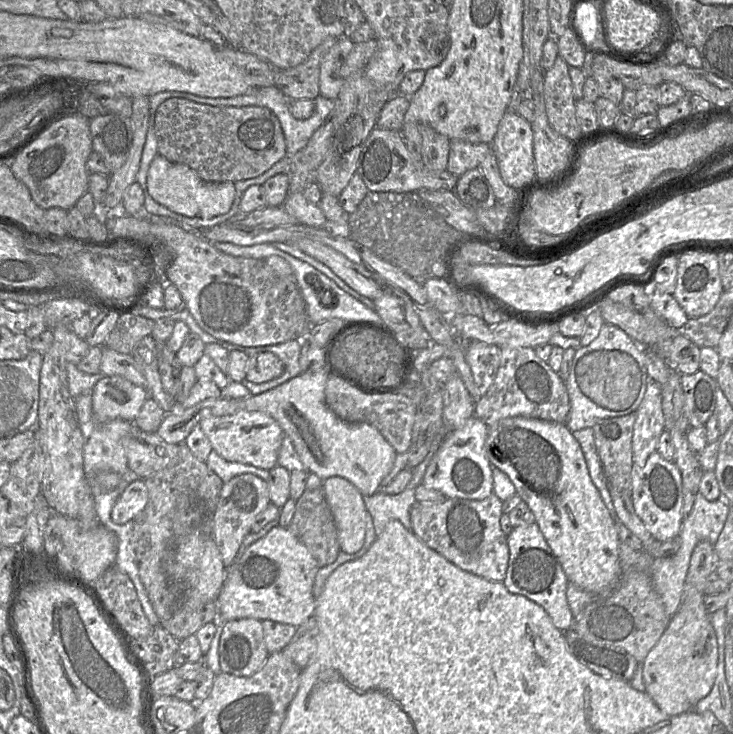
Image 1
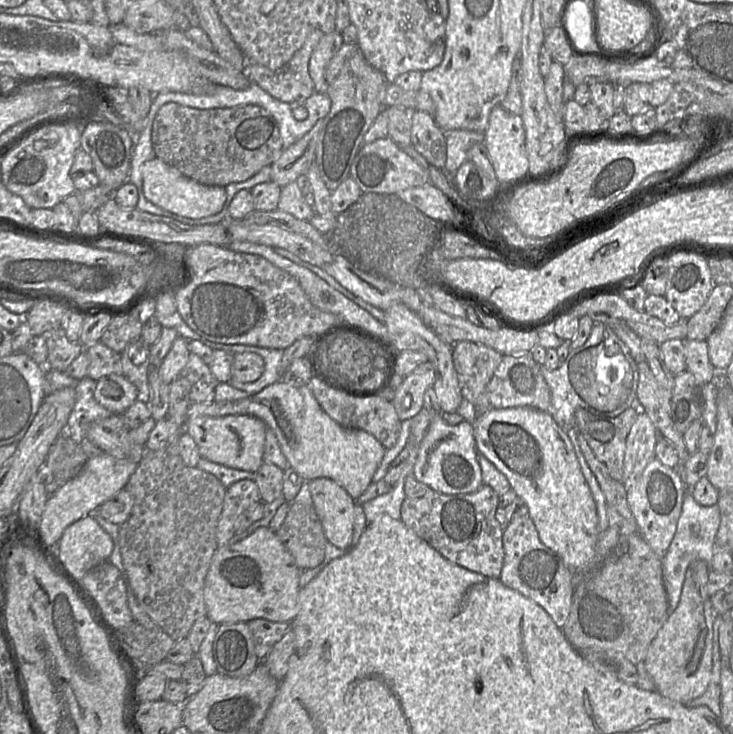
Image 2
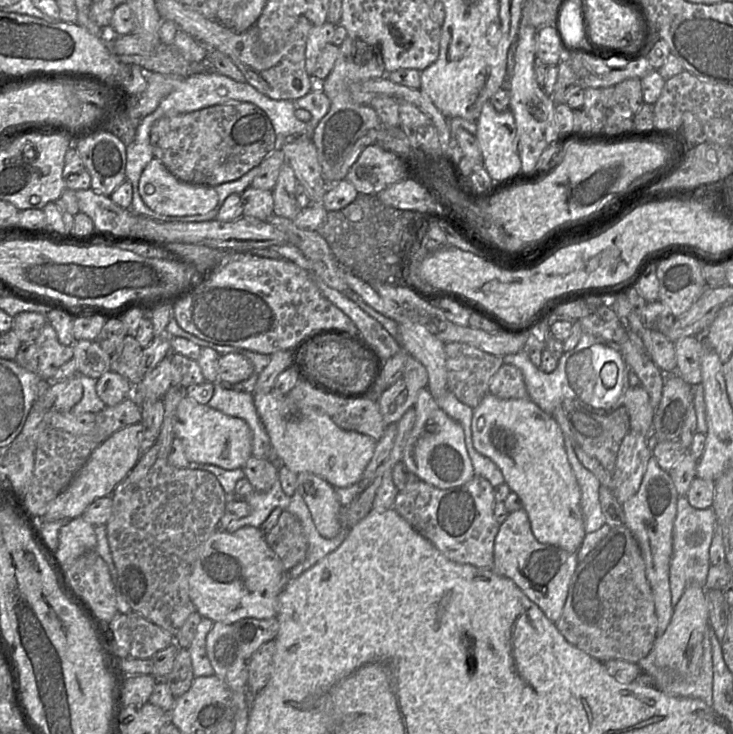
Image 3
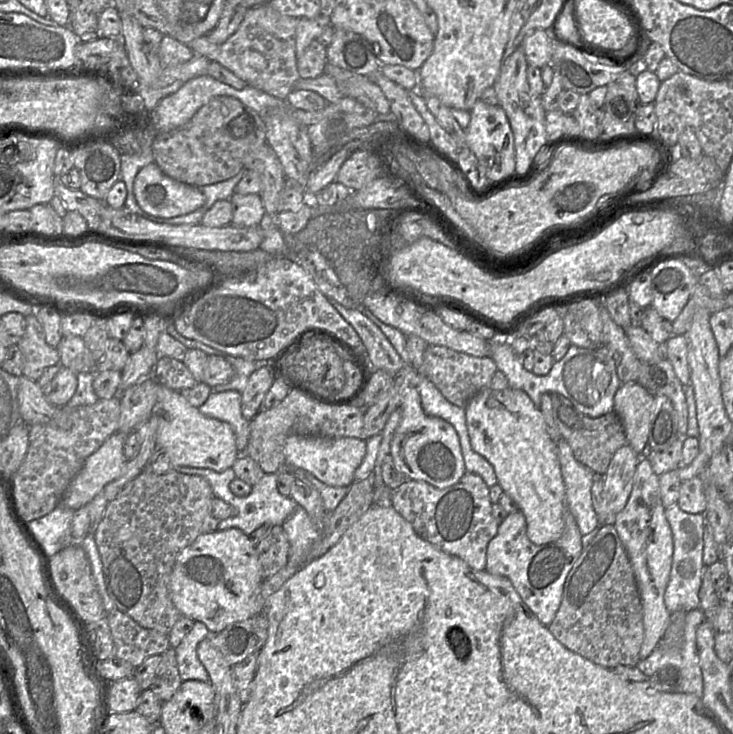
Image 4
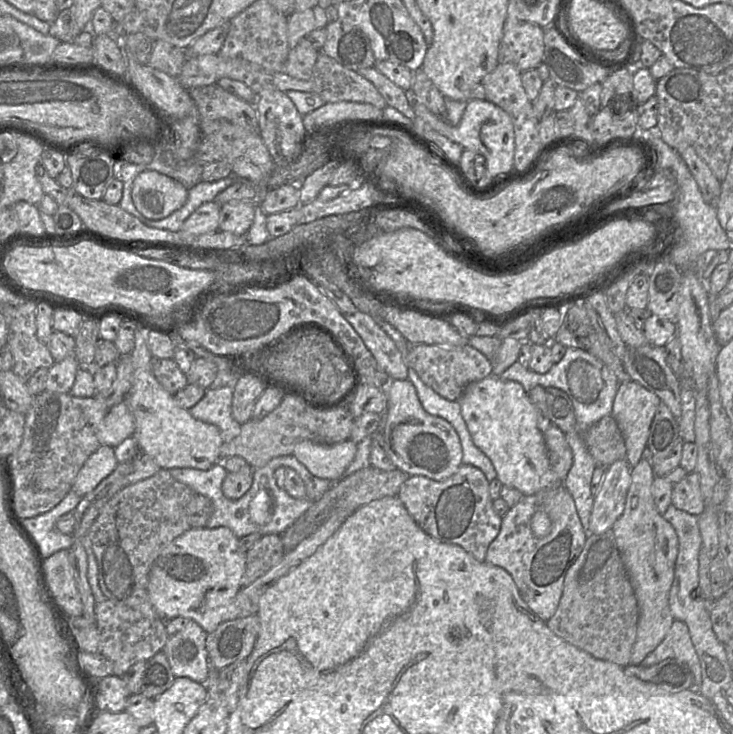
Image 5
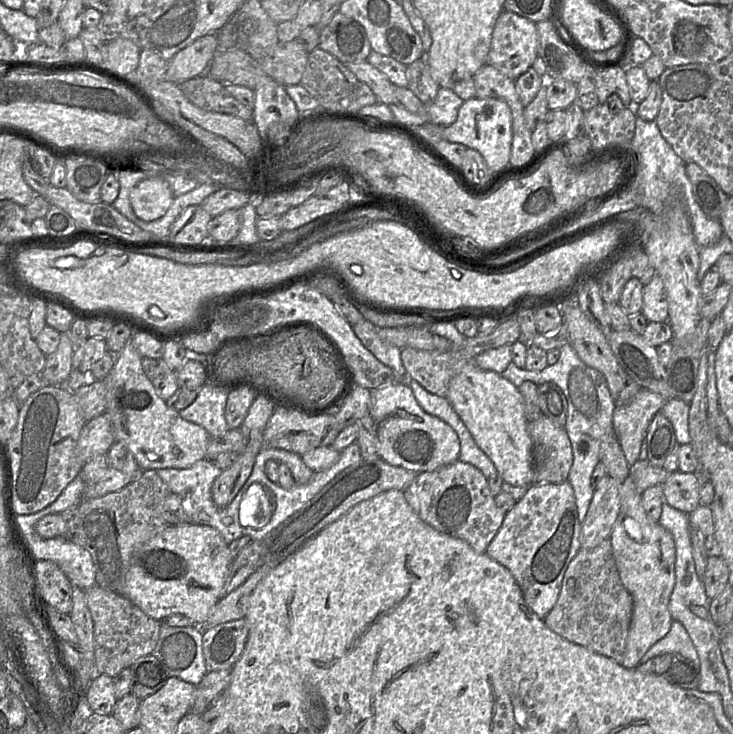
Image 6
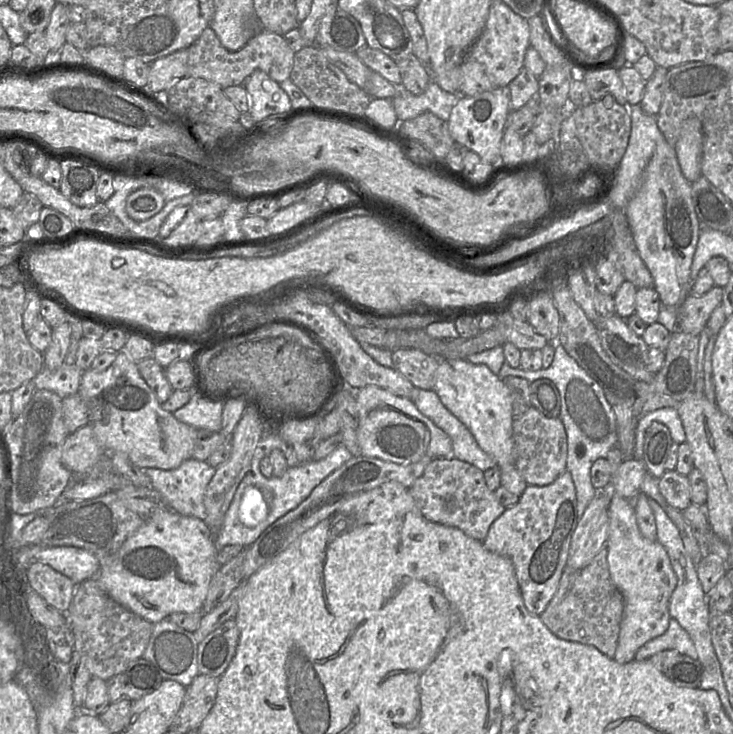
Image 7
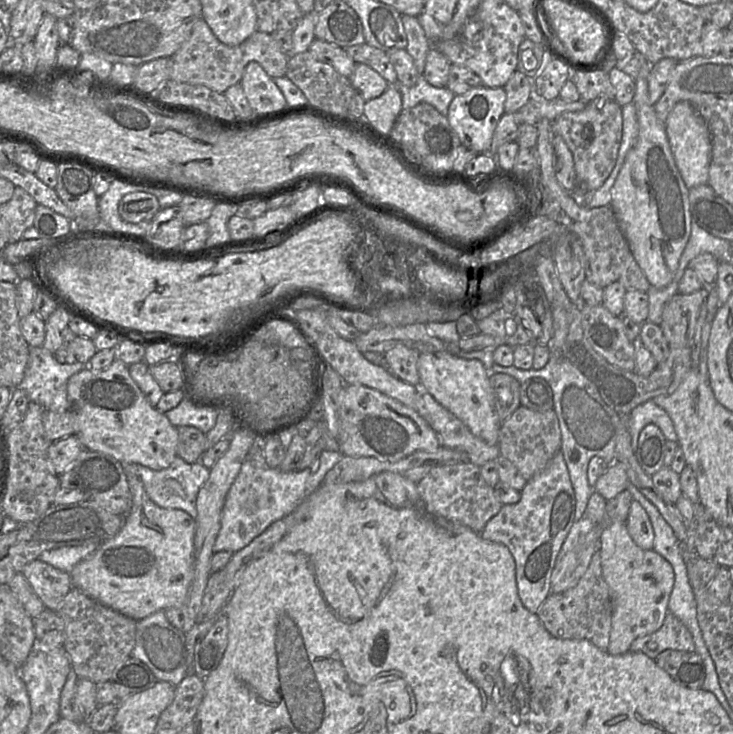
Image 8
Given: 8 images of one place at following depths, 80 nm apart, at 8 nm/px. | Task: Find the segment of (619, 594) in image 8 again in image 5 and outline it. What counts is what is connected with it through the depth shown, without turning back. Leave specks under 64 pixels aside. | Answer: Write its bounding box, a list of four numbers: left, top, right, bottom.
[612,458,678,665]

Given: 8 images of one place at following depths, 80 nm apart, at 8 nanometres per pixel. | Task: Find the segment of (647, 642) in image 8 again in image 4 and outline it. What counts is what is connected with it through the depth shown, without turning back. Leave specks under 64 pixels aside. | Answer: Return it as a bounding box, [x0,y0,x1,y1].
[636,609,705,699]

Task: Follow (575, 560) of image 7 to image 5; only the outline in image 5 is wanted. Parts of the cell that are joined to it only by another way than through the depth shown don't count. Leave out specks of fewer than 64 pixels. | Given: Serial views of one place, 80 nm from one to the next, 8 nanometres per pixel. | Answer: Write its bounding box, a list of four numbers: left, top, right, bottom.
[588,458,631,534]

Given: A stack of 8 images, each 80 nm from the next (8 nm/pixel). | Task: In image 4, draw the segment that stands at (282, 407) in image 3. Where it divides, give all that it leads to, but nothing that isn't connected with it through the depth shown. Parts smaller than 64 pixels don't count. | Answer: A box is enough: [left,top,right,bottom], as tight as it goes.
[283,434,366,487]

